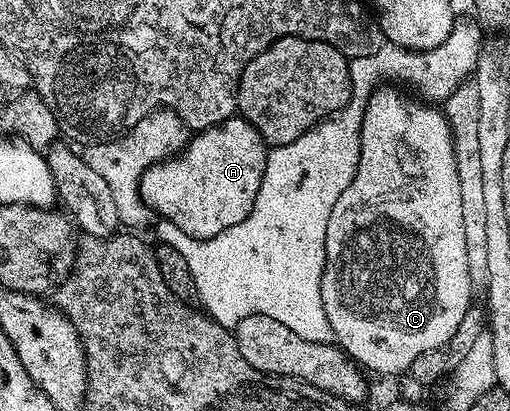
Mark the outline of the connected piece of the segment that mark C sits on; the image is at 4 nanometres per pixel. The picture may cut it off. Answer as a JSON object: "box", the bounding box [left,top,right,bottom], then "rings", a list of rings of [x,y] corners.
{"box":[321,84,473,374],"rings":[[[383,84],[372,89],[363,109],[363,122],[359,125],[359,163],[349,188],[337,196],[337,204],[333,204],[333,212],[329,212],[329,224],[325,228],[325,272],[321,276],[321,304],[325,304],[325,316],[331,325],[334,341],[364,371],[372,370],[375,374],[410,371],[417,356],[433,352],[433,348],[441,348],[451,339],[465,318],[465,312],[473,306],[469,260],[465,257],[465,224],[461,217],[457,160],[453,160],[453,140],[447,118],[438,105],[428,104],[418,97],[410,98],[391,86],[394,85]]]}

